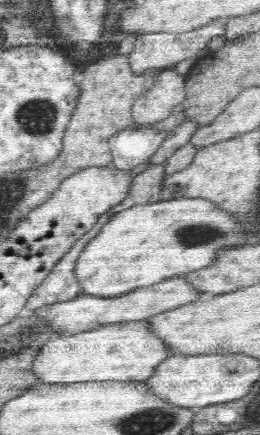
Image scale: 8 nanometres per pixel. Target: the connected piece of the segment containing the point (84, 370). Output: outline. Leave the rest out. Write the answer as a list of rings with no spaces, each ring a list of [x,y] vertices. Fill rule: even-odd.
[[[125,322],[87,330],[83,334],[51,338],[32,362],[32,373],[39,383],[73,384],[73,382],[131,382],[145,380],[166,358],[173,355],[160,338],[147,332],[145,322]]]

